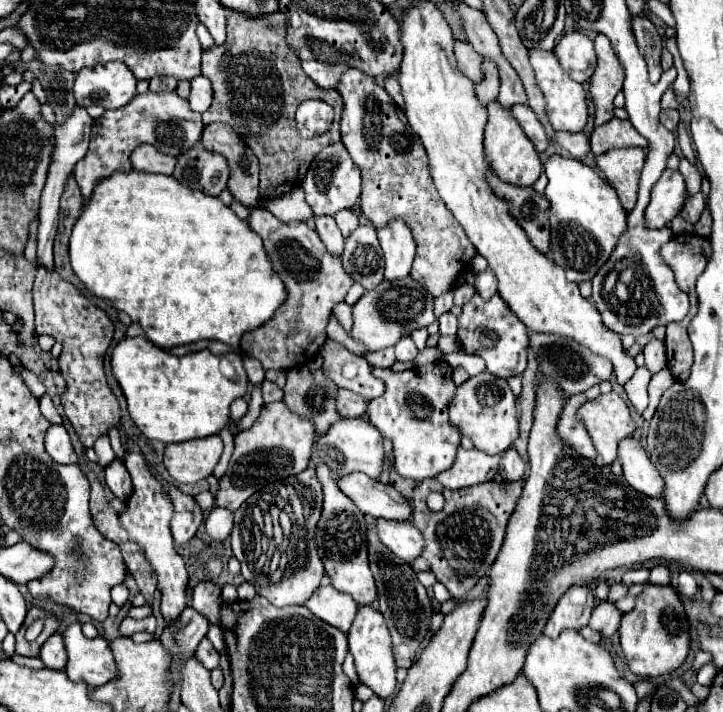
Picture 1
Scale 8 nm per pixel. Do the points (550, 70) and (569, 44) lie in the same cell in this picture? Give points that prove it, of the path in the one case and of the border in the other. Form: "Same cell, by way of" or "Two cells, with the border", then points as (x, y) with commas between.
Two cells, with the border (553, 51), (559, 59), (562, 69), (573, 80), (585, 85)

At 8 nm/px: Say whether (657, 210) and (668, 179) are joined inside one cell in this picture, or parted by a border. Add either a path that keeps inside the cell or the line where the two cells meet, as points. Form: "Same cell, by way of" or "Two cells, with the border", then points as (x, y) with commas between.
Same cell, by way of (660, 195)

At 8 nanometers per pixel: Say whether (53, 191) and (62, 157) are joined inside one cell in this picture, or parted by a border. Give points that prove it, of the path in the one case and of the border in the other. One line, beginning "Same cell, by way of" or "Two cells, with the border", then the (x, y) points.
Same cell, by way of (61, 175)

